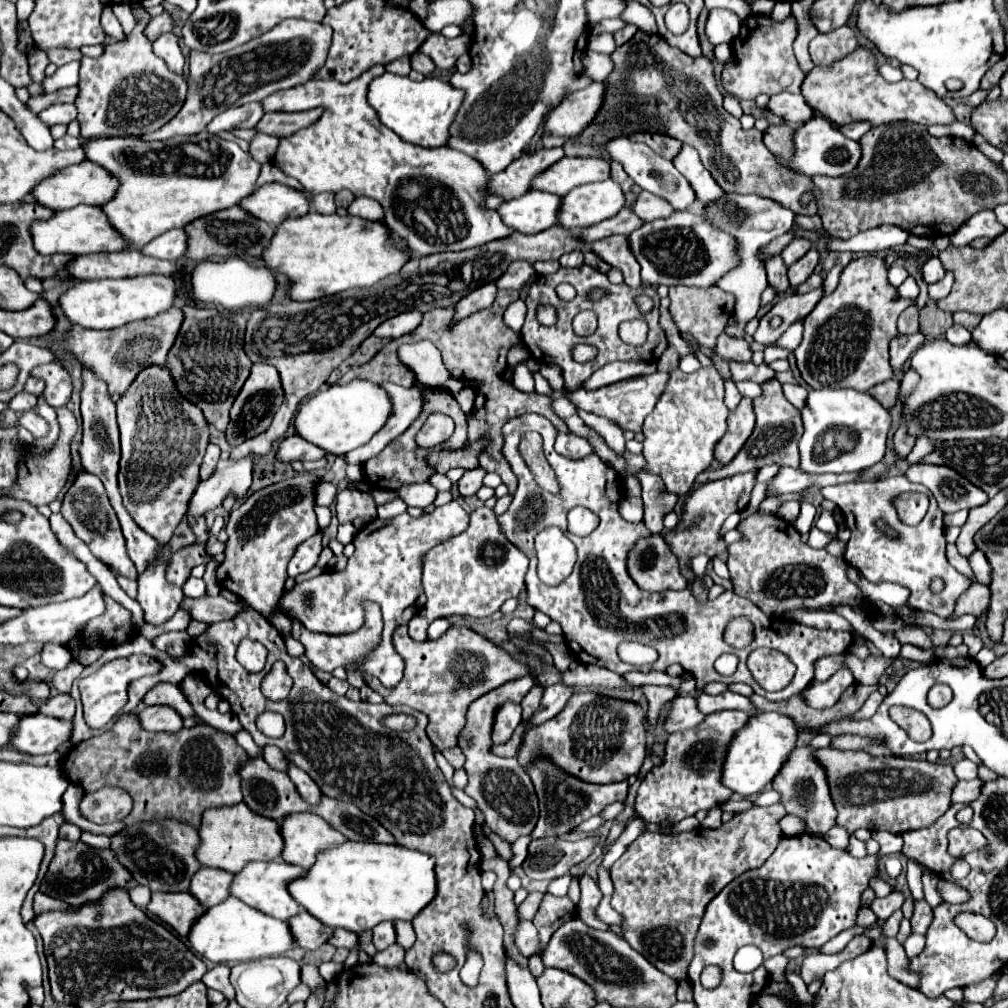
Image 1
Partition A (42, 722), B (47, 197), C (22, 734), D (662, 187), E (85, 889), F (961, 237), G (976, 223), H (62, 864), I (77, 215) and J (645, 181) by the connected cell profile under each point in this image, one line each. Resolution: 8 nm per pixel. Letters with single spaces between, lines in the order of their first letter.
A C
B
D J
E H
F G
I

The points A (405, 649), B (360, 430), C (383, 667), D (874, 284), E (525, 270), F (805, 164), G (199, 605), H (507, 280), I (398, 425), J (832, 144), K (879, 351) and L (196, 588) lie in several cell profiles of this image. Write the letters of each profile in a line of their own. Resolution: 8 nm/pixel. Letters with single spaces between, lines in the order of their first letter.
A
B
C
D K
E H
F J
G
I
L

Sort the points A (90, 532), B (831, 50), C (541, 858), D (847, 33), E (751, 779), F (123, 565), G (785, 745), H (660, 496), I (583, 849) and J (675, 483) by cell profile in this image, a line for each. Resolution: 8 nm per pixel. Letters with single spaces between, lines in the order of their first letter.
A F
B D
C I
E G
H
J

